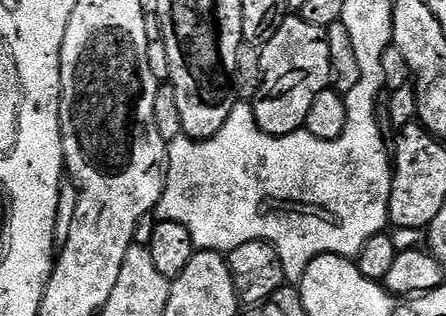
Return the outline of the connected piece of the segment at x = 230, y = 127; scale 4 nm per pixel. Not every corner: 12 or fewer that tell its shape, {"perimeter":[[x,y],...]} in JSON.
{"perimeter":[[379,65],[345,131],[274,137],[236,103],[168,144],[158,220],[268,241],[298,283],[389,225]]}

